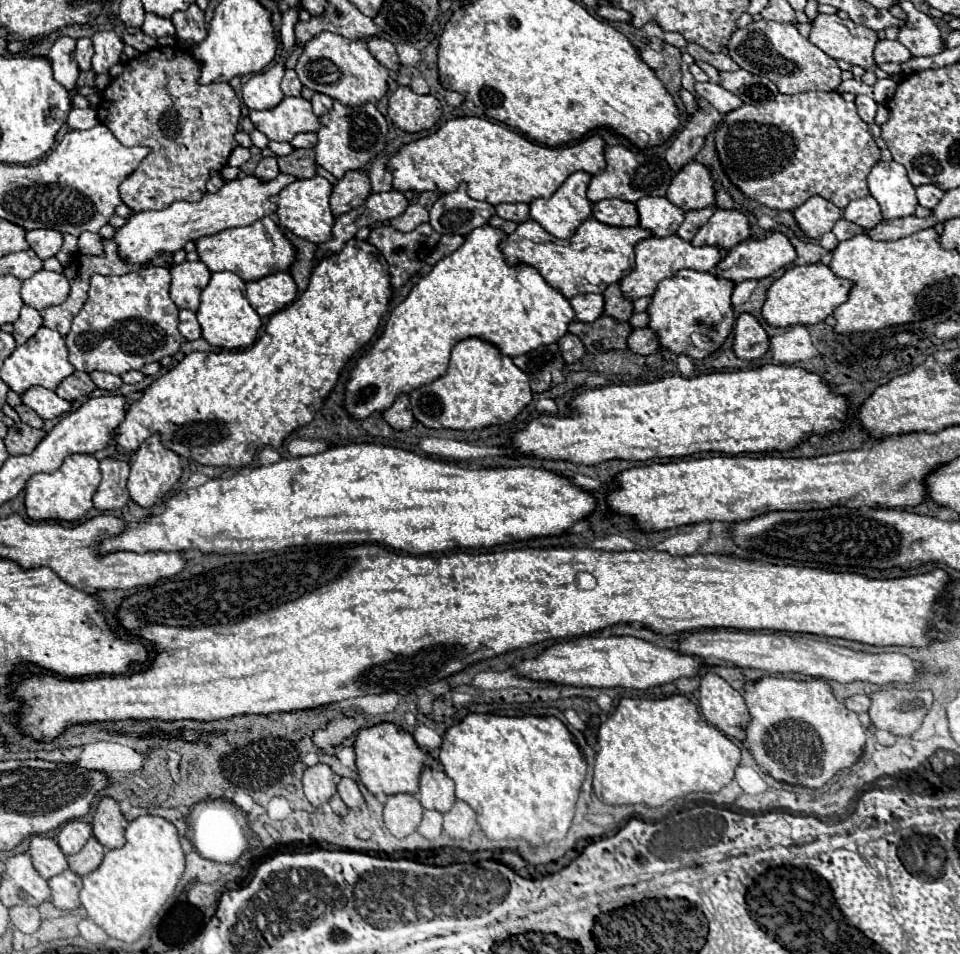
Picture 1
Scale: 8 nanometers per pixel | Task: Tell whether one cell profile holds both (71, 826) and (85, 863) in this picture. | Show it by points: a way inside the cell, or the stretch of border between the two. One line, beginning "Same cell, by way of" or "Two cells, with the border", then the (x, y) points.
Two cells, with the border (67, 856), (80, 852), (82, 847), (88, 842), (88, 839), (93, 836)

